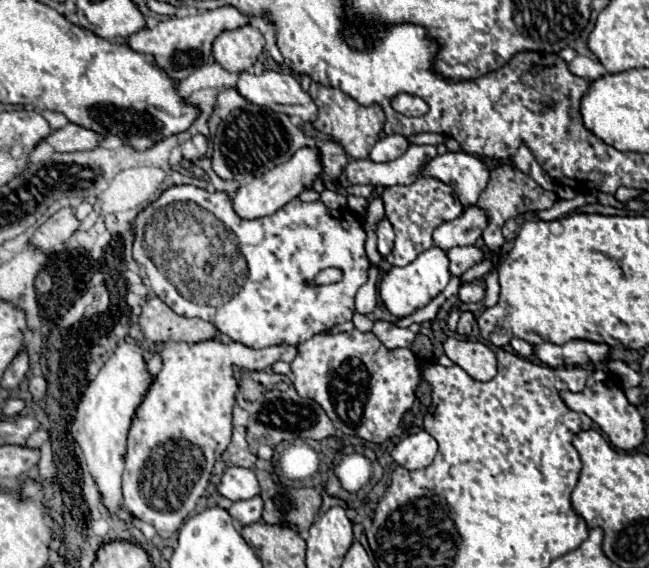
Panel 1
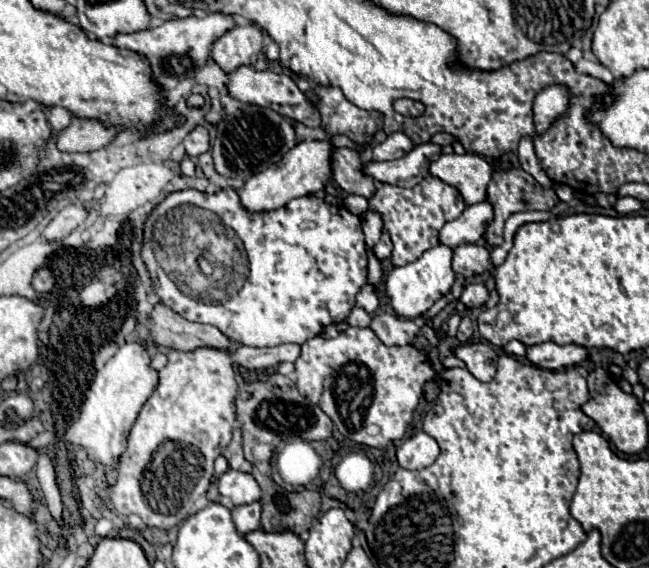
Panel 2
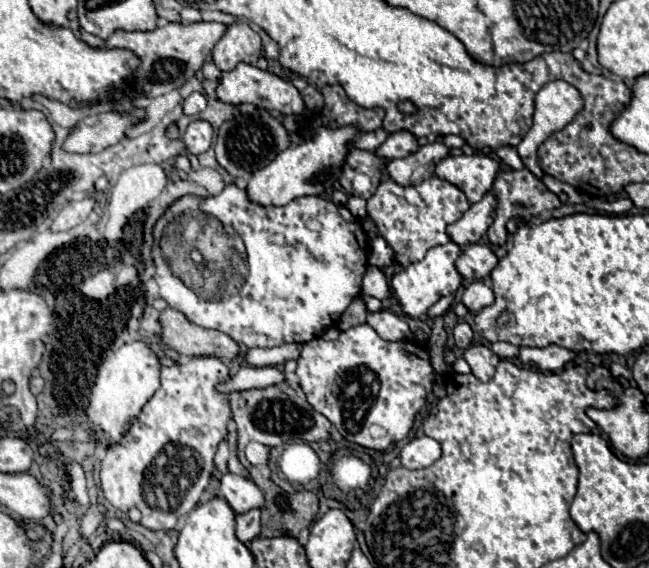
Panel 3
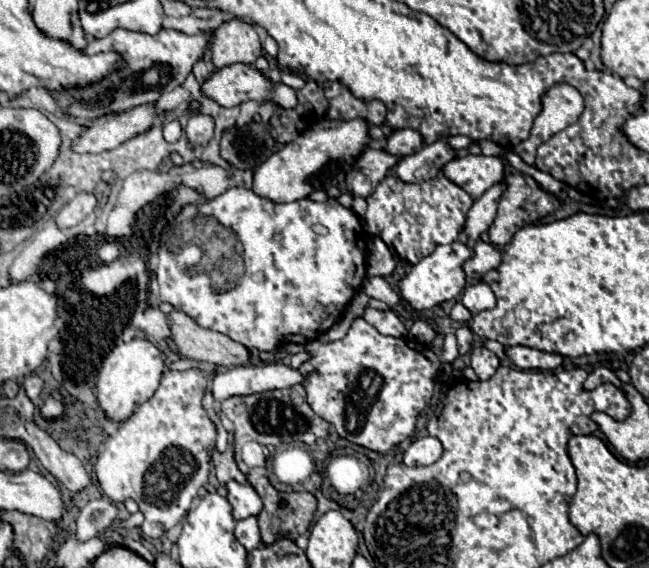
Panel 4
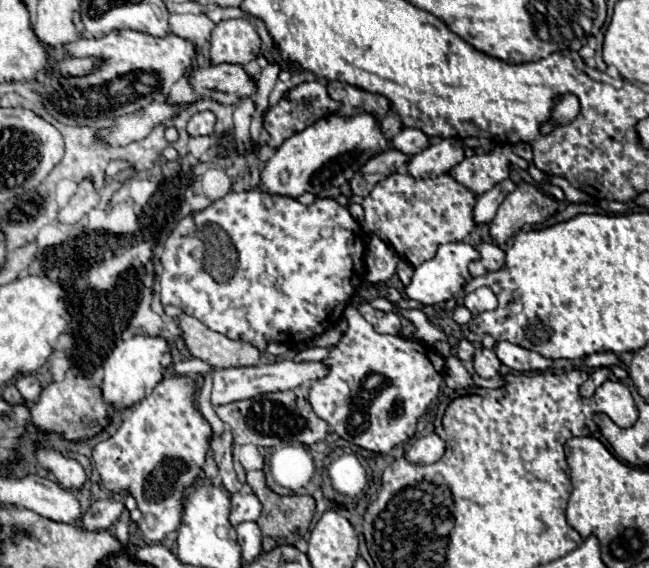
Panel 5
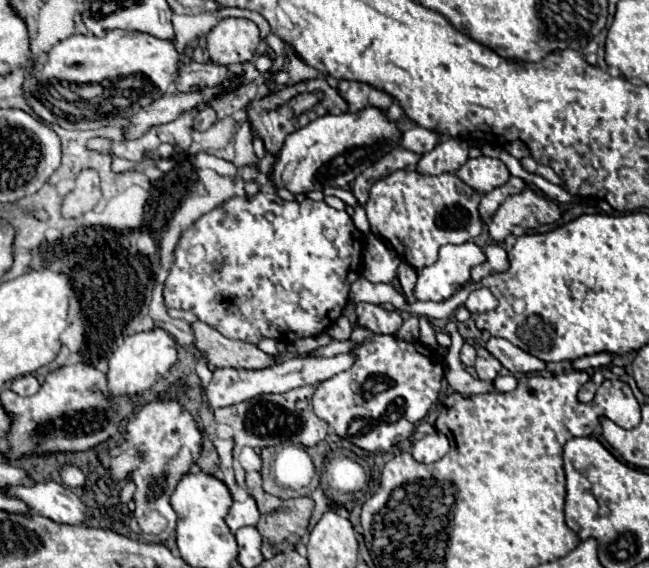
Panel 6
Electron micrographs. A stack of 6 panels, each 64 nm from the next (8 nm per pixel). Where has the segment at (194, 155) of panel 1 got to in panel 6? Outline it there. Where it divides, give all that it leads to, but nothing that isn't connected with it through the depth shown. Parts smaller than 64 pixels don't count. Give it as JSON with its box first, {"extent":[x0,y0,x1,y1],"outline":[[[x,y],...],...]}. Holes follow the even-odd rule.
{"extent":[194,106,218,132],"outline":[[[206,106],[206,108],[202,108],[202,110],[196,114],[196,118],[194,118],[194,128],[200,130],[200,132],[204,132],[204,130],[208,130],[216,120],[218,120],[218,118],[216,118],[214,108]]]}

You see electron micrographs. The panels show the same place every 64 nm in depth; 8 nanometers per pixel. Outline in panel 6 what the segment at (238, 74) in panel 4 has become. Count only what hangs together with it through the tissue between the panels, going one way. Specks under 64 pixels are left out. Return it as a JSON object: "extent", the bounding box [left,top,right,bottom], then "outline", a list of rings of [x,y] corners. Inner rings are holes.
{"extent":[176,60,234,92],"outline":[[[190,60],[190,62],[180,64],[176,74],[178,74],[176,88],[180,92],[200,90],[204,86],[218,86],[226,78],[230,78],[232,86],[234,86],[234,74],[226,66],[218,66],[218,64],[198,64],[198,62]]]}

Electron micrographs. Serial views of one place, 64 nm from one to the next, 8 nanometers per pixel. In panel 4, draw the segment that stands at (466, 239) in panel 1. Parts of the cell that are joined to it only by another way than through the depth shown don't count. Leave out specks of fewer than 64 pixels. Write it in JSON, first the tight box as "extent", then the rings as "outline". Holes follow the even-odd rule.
{"extent":[464,184,504,240],"outline":[[[494,184],[490,190],[486,190],[480,200],[474,200],[472,208],[468,210],[466,216],[466,226],[464,226],[464,234],[470,240],[476,240],[484,230],[488,230],[488,226],[492,224],[494,216],[496,216],[496,208],[498,208],[498,200],[504,194],[504,184]]]}

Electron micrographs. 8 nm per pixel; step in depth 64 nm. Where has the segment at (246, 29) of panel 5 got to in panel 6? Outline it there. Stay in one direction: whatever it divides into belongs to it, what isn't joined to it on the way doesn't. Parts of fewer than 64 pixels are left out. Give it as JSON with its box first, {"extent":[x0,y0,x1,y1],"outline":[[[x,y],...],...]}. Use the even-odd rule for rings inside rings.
{"extent":[206,18,260,66],"outline":[[[222,18],[206,36],[214,64],[230,66],[250,62],[260,44],[260,30],[246,18]]]}

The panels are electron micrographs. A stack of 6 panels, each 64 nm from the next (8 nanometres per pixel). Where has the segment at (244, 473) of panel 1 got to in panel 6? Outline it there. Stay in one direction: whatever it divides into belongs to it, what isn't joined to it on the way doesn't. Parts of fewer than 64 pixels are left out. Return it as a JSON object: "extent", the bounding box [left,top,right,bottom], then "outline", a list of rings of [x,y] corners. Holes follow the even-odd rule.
{"extent":[226,498,260,532],"outline":[[[246,498],[244,502],[234,502],[228,516],[226,516],[226,524],[232,532],[244,528],[244,526],[256,526],[260,518],[260,512],[256,508],[256,502],[252,498]]]}

